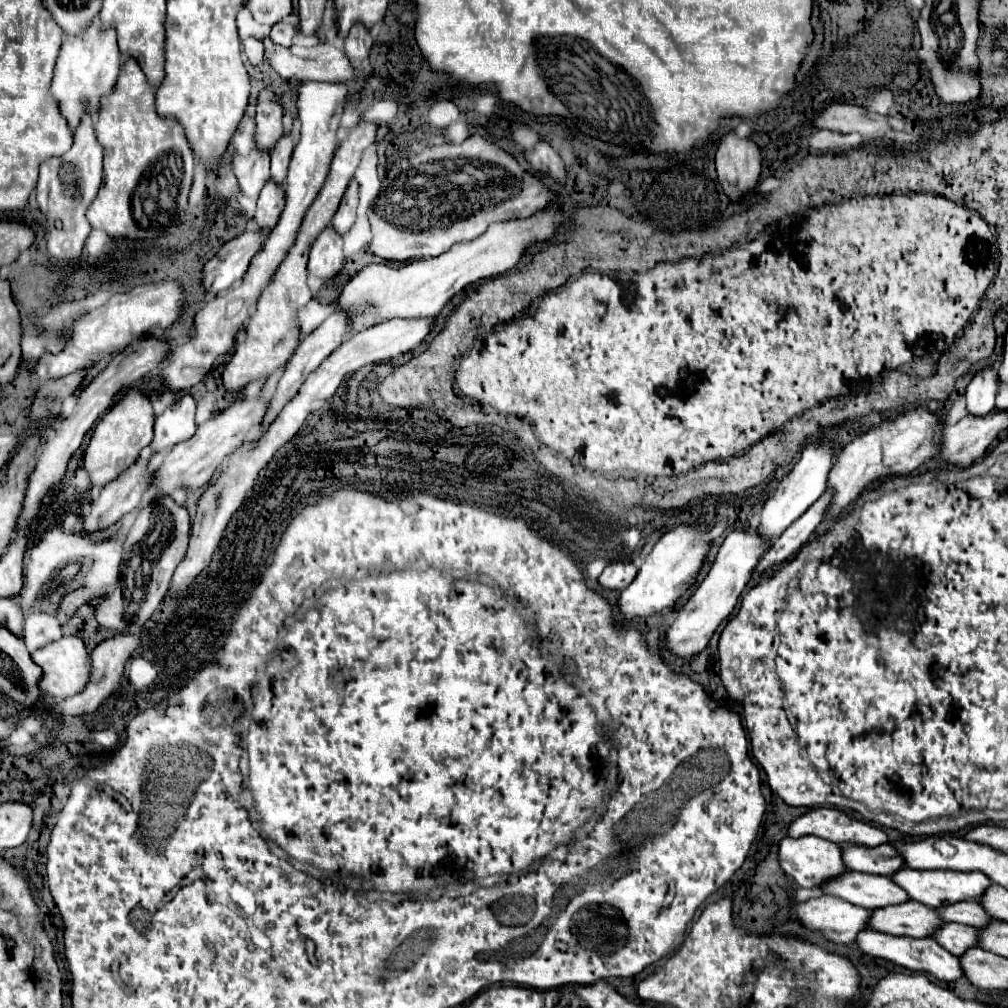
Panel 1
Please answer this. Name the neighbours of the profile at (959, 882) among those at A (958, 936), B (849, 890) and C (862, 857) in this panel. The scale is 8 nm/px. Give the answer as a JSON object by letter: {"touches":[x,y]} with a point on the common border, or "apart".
{"A":"apart","B":{"touches":[899,886]},"C":{"touches":[896,870]}}

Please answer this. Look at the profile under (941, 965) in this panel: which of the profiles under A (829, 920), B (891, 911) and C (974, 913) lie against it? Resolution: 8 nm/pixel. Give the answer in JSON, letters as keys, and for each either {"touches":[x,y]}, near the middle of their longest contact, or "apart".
{"A":{"touches":[856,934]},"B":{"touches":[897,935]},"C":"apart"}

